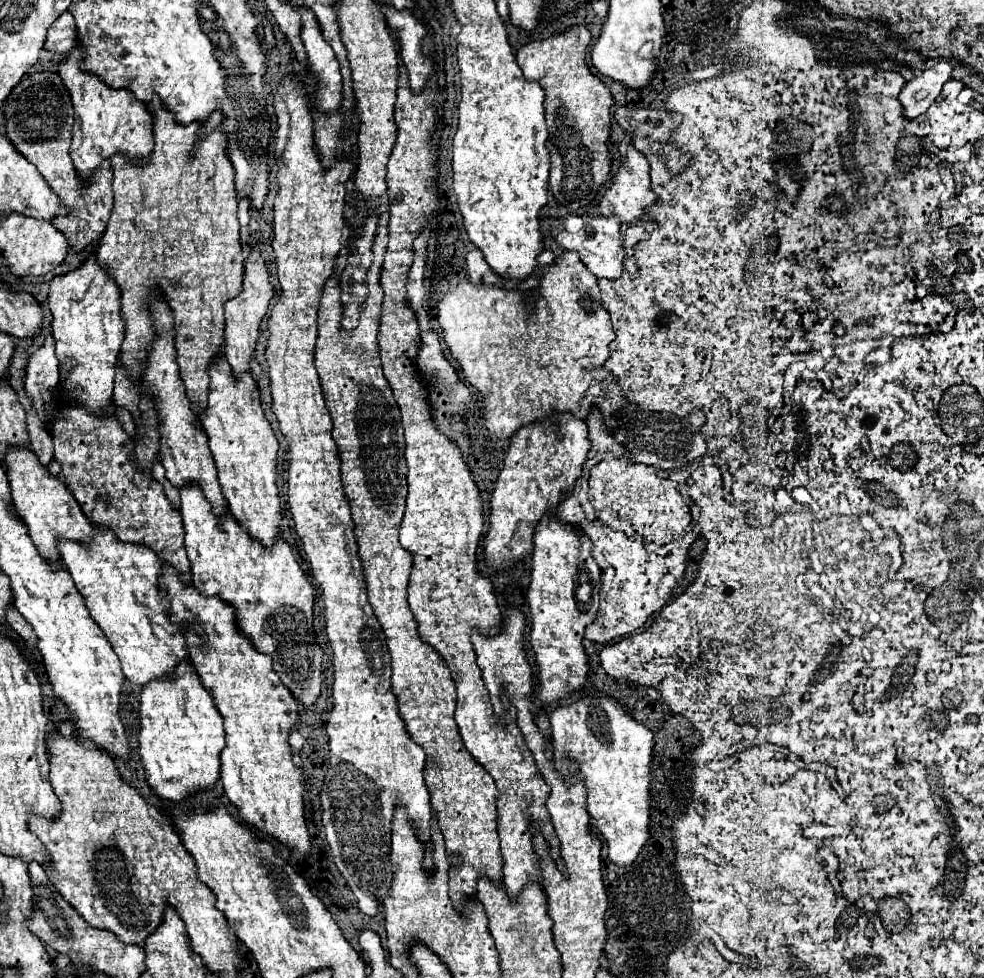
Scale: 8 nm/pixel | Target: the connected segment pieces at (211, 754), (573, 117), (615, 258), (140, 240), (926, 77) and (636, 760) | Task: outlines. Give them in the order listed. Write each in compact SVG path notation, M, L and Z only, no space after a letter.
M185 659L181 661L173 673L167 677L149 681L141 687L139 693L139 755L147 773L147 783L151 789L169 801L183 801L189 795L213 787L219 779L219 753L225 747L225 733L223 733L223 717L215 709L211 693L207 693L205 685L199 681L193 665Z
M571 25L565 31L559 31L545 39L531 41L531 43L517 47L517 63L523 75L529 81L537 81L545 91L545 119L547 119L547 129L549 129L547 149L551 153L549 183L551 183L551 191L555 199L567 205L571 213L579 213L581 207L593 201L597 191L609 179L609 169L611 169L607 141L609 141L609 129L611 129L613 97L609 89L605 87L605 83L597 75L593 75L585 63L589 41L591 41L591 33L585 25Z
M593 215L587 219L581 231L569 233L561 231L557 235L557 243L563 249L575 249L581 257L581 261L589 267L595 277L605 277L605 279L617 279L623 271L623 259L625 259L625 245L623 245L623 235L619 231L619 219L617 217L603 217L603 215Z
M153 97L149 101L149 107L151 107L151 115L153 115L153 137L155 137L155 147L151 151L151 155L147 159L131 159L123 153L115 153L111 157L111 163L113 163L113 193L115 193L115 205L113 205L113 211L111 211L111 217L109 217L109 223L107 223L107 229L99 241L99 247L97 247L97 253L99 253L99 265L107 267L111 271L111 275L115 277L119 289L121 289L121 315L125 319L125 341L123 341L123 347L121 347L121 361L123 365L131 371L131 375L141 381L141 363L143 363L143 357L147 353L147 347L151 345L151 339L153 339L153 333L155 333L155 327L147 315L147 295L153 291L153 287L159 287L159 291L167 297L169 301L169 307L173 309L173 315L175 315L175 349L177 349L177 363L179 363L179 371L181 371L181 379L185 383L185 389L187 389L187 397L191 399L191 407L195 413L199 413L203 409L203 405L207 403L207 391L209 391L209 375L207 375L207 367L211 363L211 357L215 357L215 353L221 351L223 347L223 327L225 327L225 319L223 319L223 303L235 295L239 295L241 291L241 281L243 281L243 251L241 251L241 237L239 237L239 221L237 221L237 189L235 189L235 171L231 167L231 161L227 157L227 135L225 131L221 129L221 125L225 123L225 117L221 111L215 111L211 113L211 117L207 121L201 121L201 123L189 123L189 125L179 125L175 121L175 115L163 105L163 101L159 97Z
M939 61L931 69L915 75L899 93L899 101L905 109L907 119L915 119L925 113L941 93L943 85L951 79L951 65L947 61Z
M597 693L597 695L583 695L567 705L557 705L551 713L551 745L553 745L553 753L557 757L557 769L563 771L565 769L565 763L563 763L563 757L569 755L571 759L575 759L579 763L579 779L585 781L585 787L587 787L587 813L591 815L591 819L597 821L597 831L607 839L607 845L609 845L609 859L615 863L615 865L631 865L641 847L647 843L649 839L649 833L647 833L647 825L649 825L649 771L651 771L651 755L653 755L653 733L639 721L633 719L633 715L629 713L629 709L625 705L621 705L619 701L615 701L613 697L609 697L607 693Z

